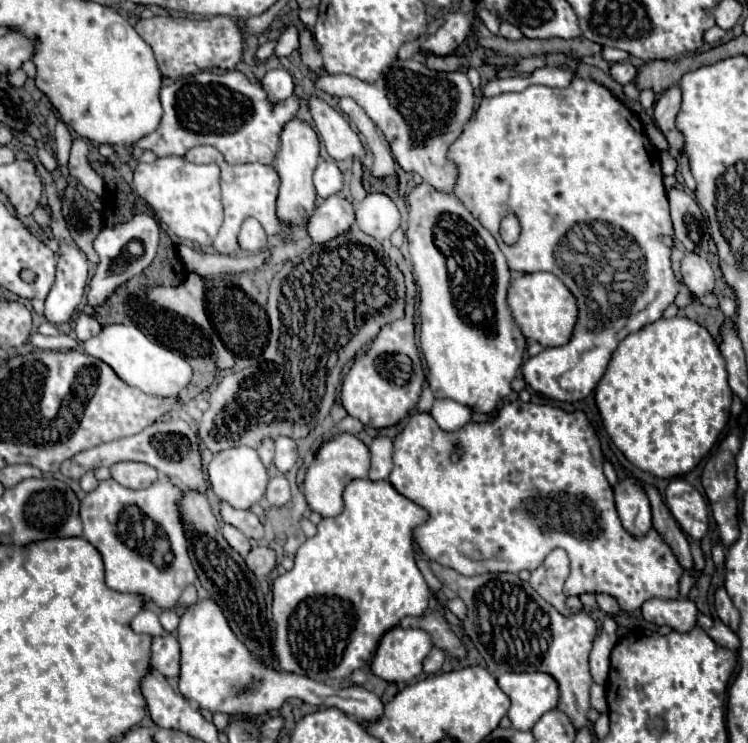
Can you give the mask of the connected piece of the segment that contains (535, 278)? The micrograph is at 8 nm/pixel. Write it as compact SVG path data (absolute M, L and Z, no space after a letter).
M532 273L518 277L508 291L508 305L524 337L538 341L544 347L566 345L570 341L576 325L576 297L572 297L570 289L556 275Z

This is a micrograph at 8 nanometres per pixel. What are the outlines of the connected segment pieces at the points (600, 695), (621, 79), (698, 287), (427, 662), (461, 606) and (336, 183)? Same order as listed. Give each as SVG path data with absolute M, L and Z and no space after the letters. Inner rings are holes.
M591 685L590 687L590 706L600 713L608 711L606 693L602 685Z
M614 63L614 65L610 67L610 77L612 77L614 81L618 81L620 85L626 85L626 83L632 83L632 81L634 81L636 69L634 69L634 65L630 65L630 63Z
M686 253L682 261L682 277L684 285L696 295L704 297L714 289L714 273L708 261L696 253Z
M434 647L434 649L428 653L428 657L424 659L424 673L426 673L426 675L438 673L440 667L442 667L442 663L444 663L444 659L446 659L444 651L438 649L438 647Z
M459 598L448 599L446 607L460 620L466 617L467 607L464 602Z
M320 161L316 171L314 171L314 187L316 187L316 195L320 199L326 199L330 195L336 195L338 191L342 191L344 181L342 181L342 173L338 169L336 163L332 161Z

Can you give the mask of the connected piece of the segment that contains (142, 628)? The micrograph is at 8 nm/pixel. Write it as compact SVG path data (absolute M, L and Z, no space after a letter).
M142 609L130 623L132 631L136 633L148 633L148 635L166 635L166 631L162 629L160 621L158 621L158 613L150 611L150 609Z

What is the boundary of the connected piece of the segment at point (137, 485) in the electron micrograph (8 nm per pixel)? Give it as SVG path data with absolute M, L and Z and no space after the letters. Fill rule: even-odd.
M132 461L112 465L110 473L114 481L118 481L128 489L142 489L152 485L158 479L158 471L154 467L144 463L132 463Z

